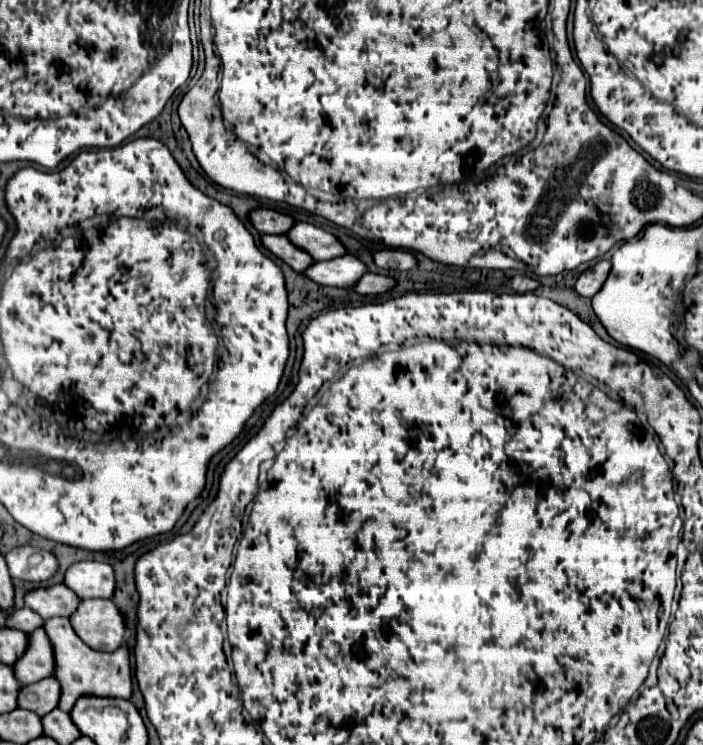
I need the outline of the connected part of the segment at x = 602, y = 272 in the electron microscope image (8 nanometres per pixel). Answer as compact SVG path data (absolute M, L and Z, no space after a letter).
M609 260L597 262L593 268L585 270L585 272L577 278L575 290L577 290L581 296L587 296L587 298L595 296L595 294L601 290L603 282L607 280L609 272L611 272L611 262L609 262Z

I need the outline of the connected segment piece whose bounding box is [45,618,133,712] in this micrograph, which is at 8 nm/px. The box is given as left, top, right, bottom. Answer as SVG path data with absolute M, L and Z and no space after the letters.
M49 618L45 620L45 632L49 634L55 650L55 678L61 682L61 700L59 708L69 712L73 710L77 698L83 694L95 694L99 698L123 698L131 700L133 684L131 684L131 660L129 646L121 646L115 652L97 652L91 650L71 628L69 618Z

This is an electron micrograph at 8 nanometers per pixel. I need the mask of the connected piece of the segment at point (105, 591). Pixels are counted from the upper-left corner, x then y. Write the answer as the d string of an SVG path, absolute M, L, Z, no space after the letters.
M77 562L65 574L65 584L79 598L111 598L115 592L115 572L105 562Z

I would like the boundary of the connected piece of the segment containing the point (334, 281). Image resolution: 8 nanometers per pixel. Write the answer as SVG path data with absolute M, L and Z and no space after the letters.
M345 254L325 262L315 262L309 270L305 270L305 274L313 282L337 288L353 288L365 272L367 266L353 254Z

